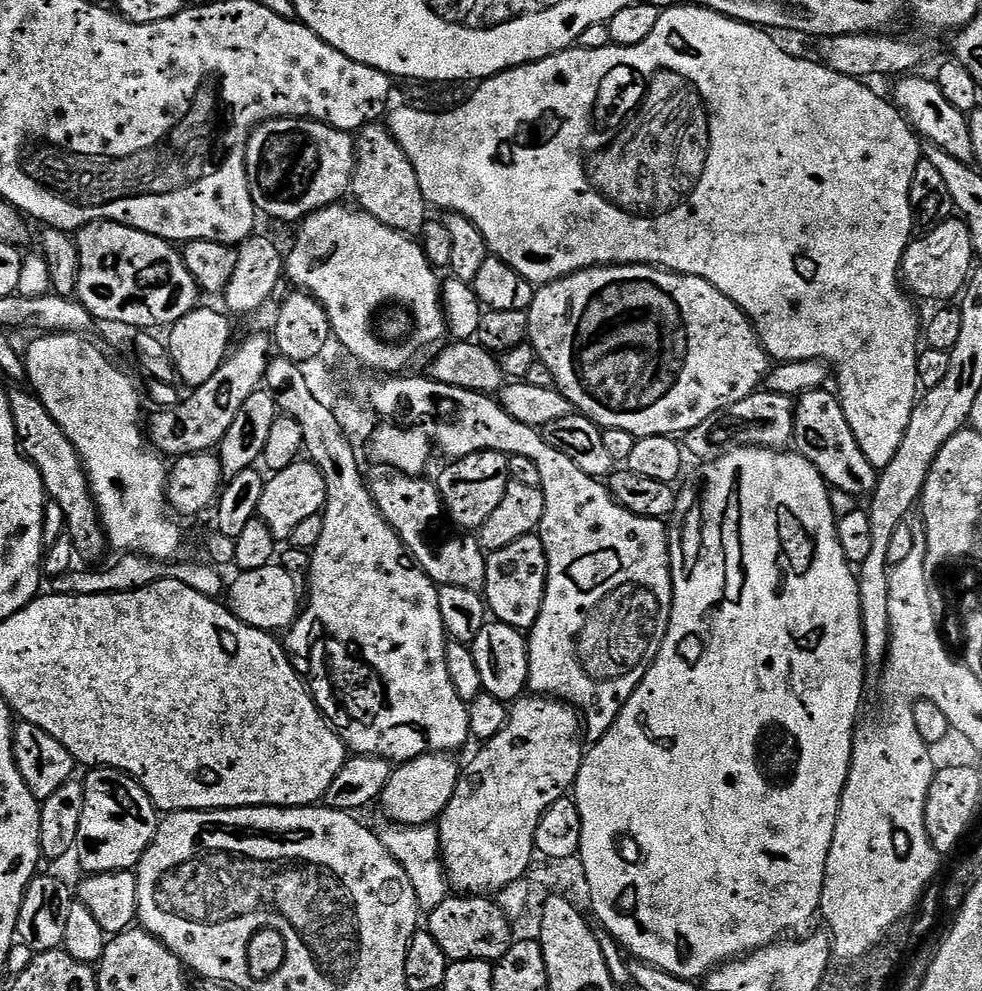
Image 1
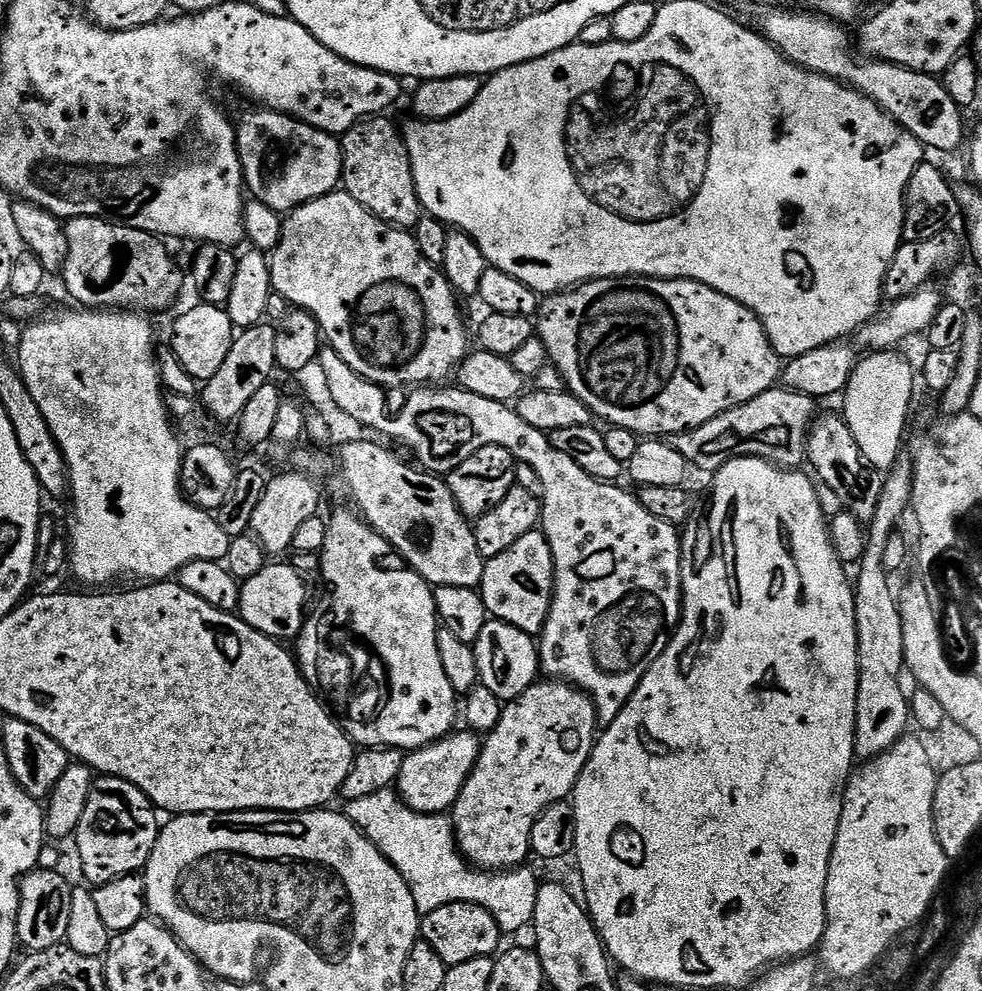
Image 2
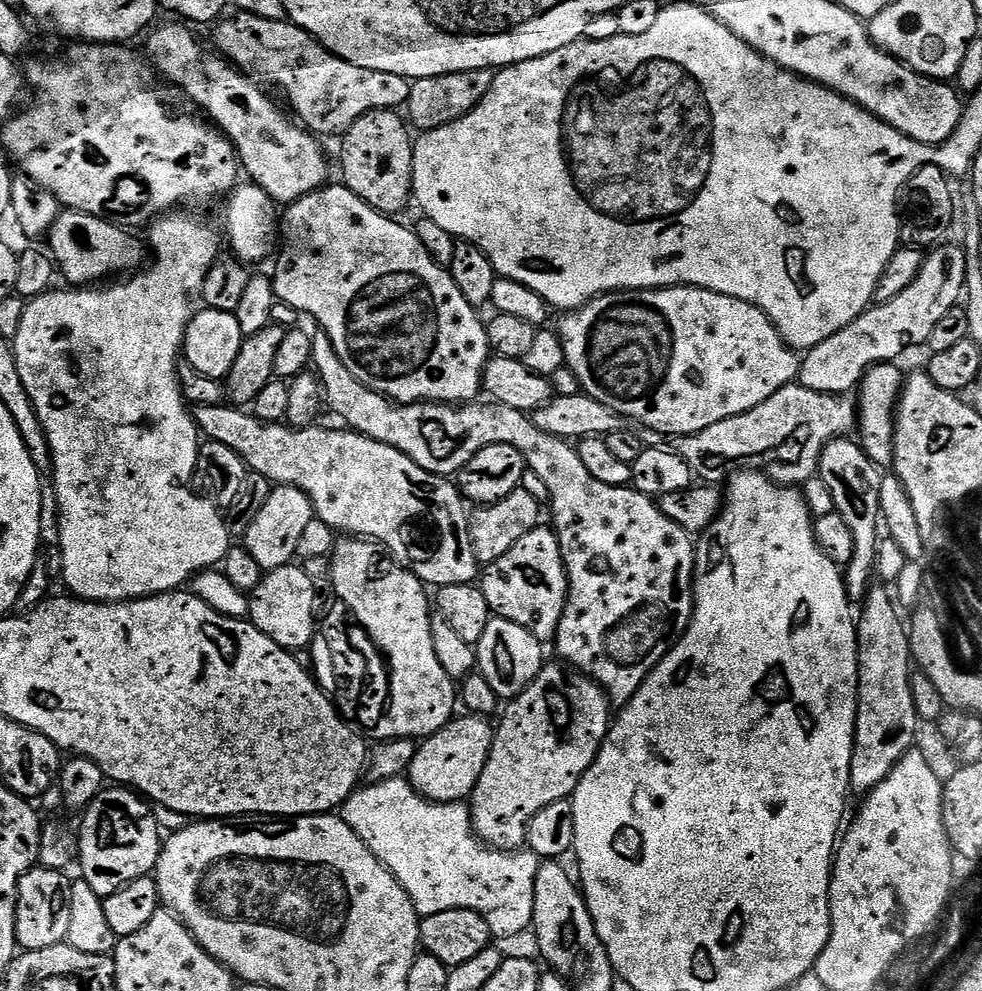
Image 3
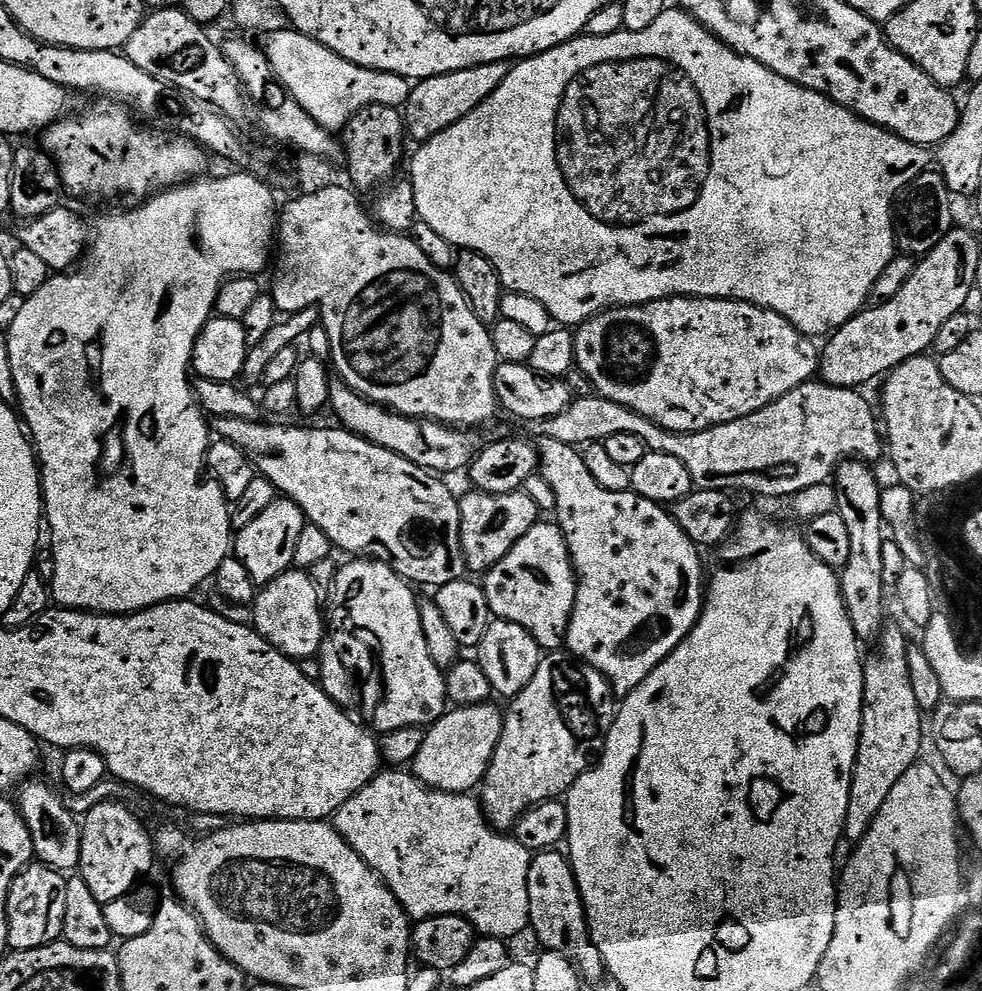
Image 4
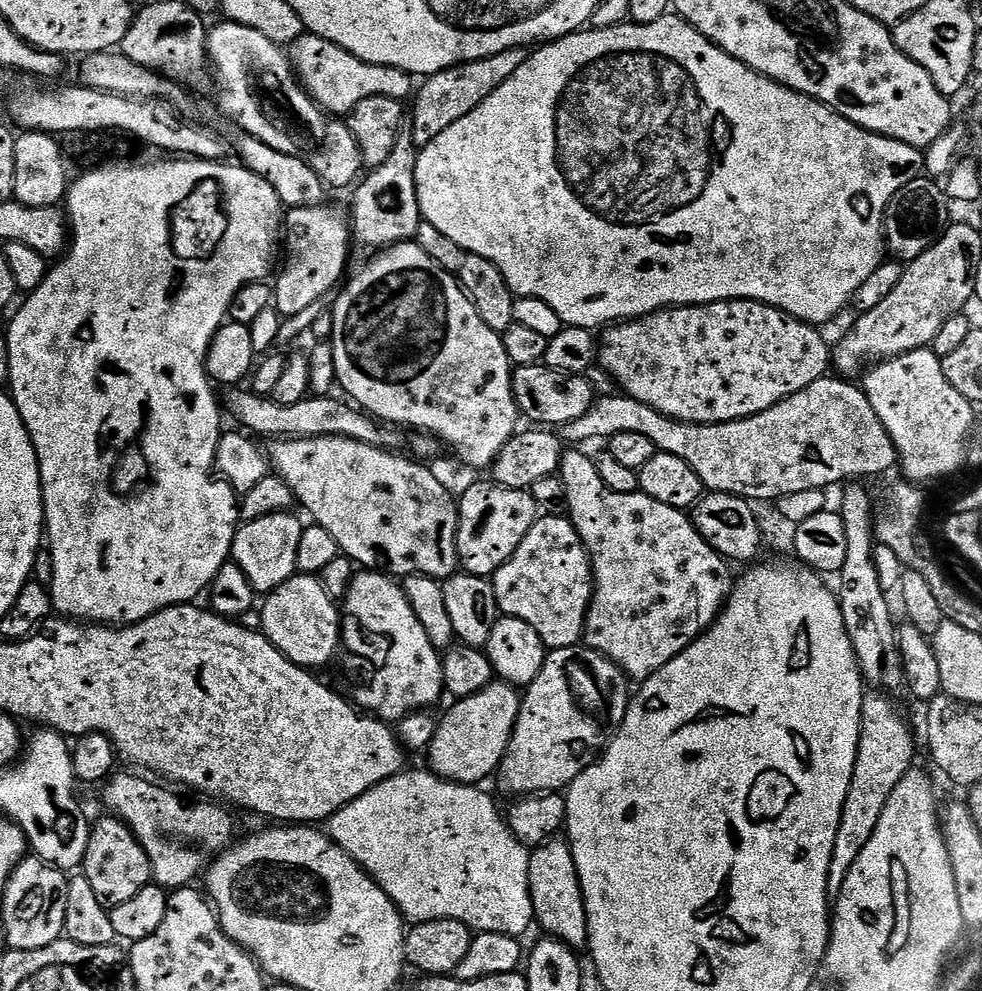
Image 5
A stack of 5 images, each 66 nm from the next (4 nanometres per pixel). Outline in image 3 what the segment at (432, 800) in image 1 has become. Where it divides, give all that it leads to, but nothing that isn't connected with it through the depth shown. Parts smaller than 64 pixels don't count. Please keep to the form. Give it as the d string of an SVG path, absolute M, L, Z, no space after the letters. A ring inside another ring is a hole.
M457 715L445 728L427 737L417 747L414 762L410 762L406 779L425 799L443 804L467 801L474 786L478 786L478 778L482 778L486 758L490 758L494 728L483 716L463 715Z

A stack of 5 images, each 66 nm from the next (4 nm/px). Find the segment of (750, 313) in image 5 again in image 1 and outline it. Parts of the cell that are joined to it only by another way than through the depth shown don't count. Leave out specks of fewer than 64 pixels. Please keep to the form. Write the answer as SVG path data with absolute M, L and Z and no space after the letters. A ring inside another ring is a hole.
M604 264L601 268L587 268L581 272L570 274L566 278L558 278L549 284L541 284L532 293L532 301L528 307L528 339L536 351L539 363L546 366L552 375L552 383L572 404L577 413L583 414L601 429L613 428L626 430L634 437L670 436L694 430L694 426L702 426L706 418L724 411L729 404L742 402L742 398L752 395L763 385L765 376L770 371L770 357L756 333L756 327L748 315L733 300L726 298L710 282L697 276L684 276L681 272L669 272L650 264Z

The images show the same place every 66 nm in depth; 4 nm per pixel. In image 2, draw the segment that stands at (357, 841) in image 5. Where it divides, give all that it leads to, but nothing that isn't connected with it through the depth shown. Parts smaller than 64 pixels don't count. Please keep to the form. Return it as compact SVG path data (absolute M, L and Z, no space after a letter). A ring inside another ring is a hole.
M392 788L347 801L346 808L348 820L402 874L421 914L462 902L490 910L504 934L533 923L541 883L531 869L517 866L511 870L485 870L469 864L456 847L456 829L447 815L415 812Z

